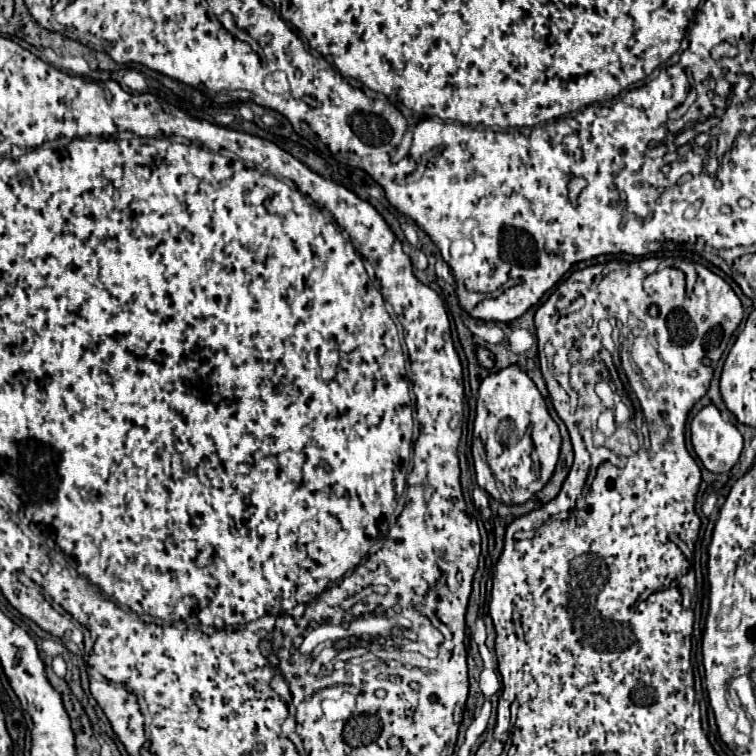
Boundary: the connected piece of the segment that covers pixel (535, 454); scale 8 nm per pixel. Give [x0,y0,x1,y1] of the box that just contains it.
[471,365,561,503]

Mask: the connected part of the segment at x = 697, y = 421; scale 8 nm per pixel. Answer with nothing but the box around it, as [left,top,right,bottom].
[691,405,743,473]

